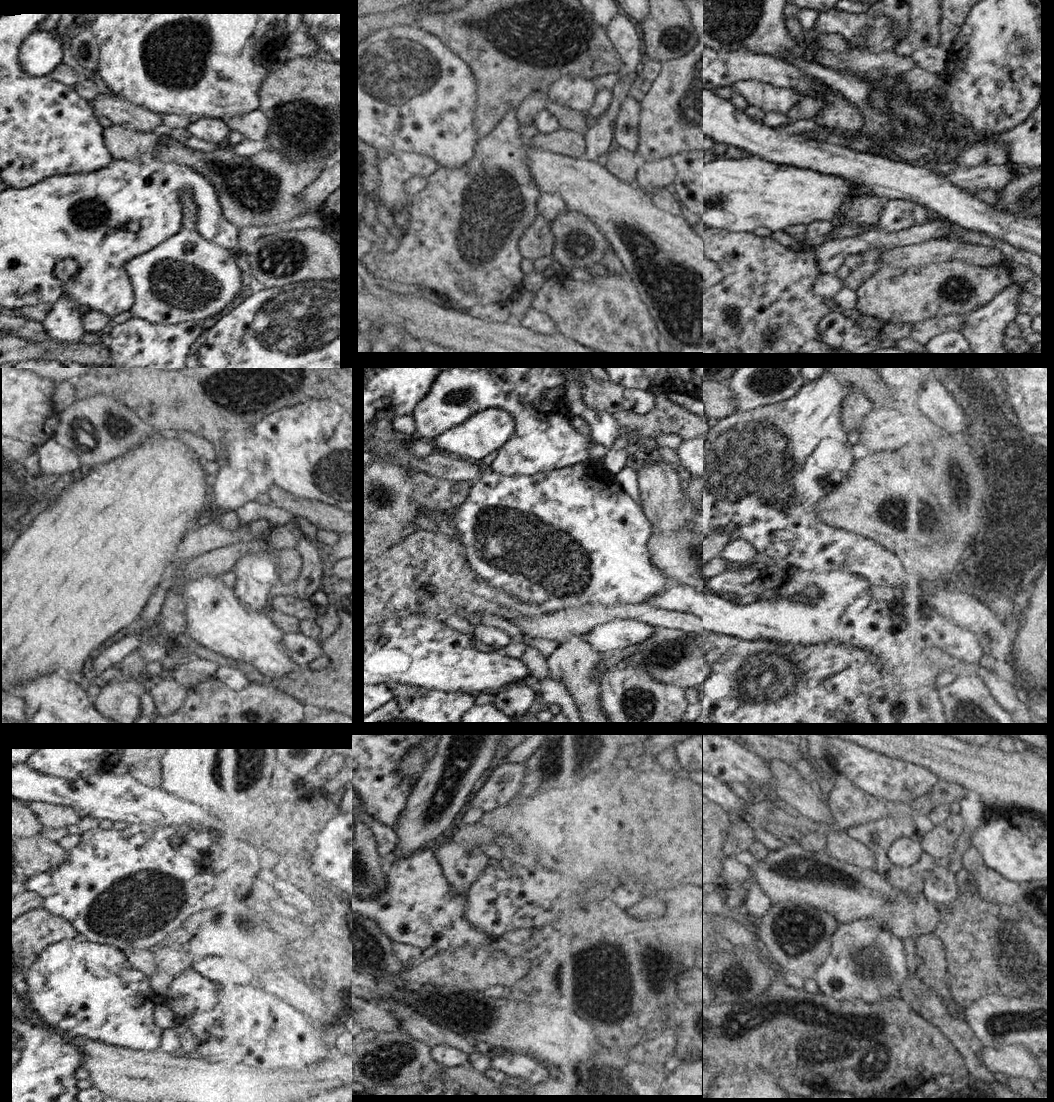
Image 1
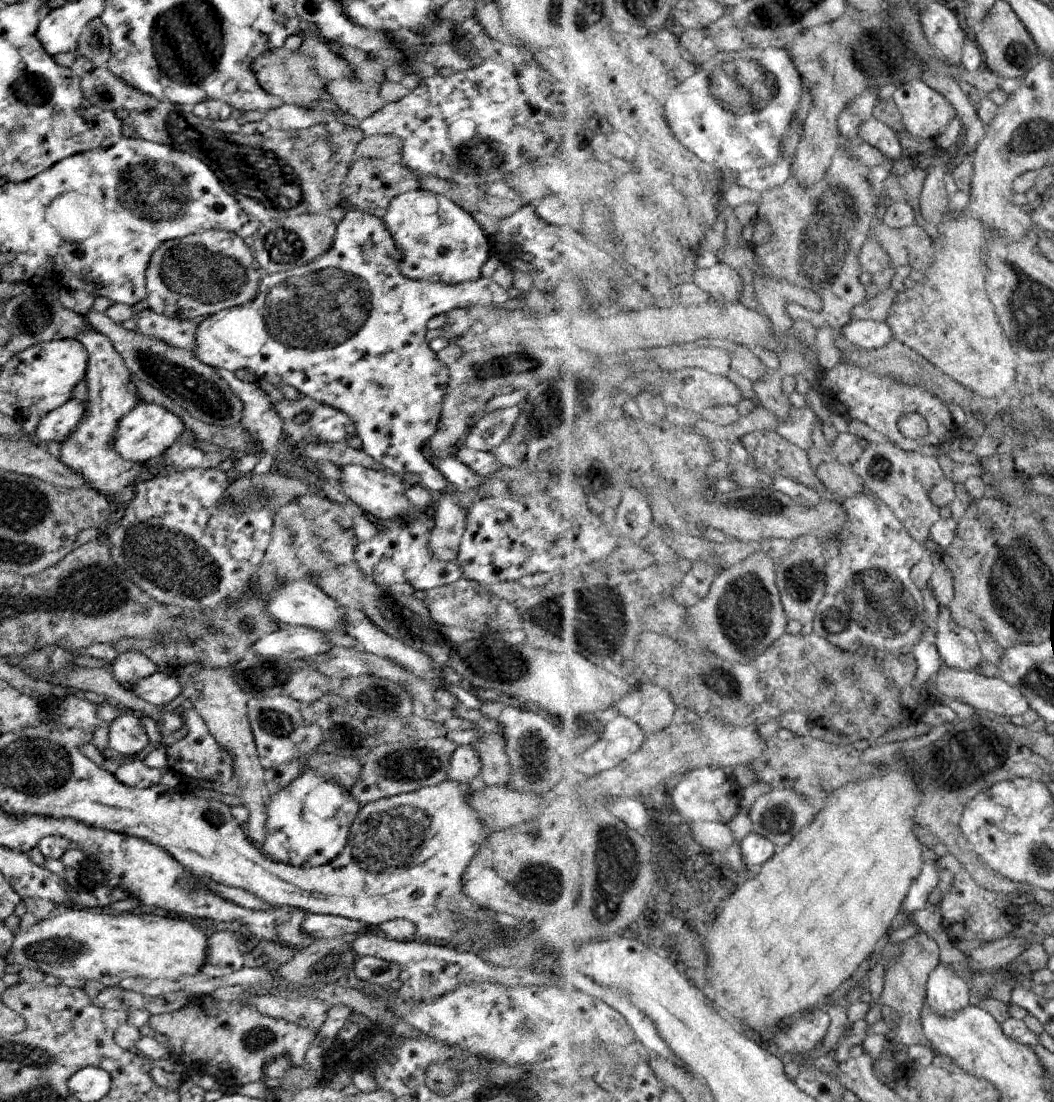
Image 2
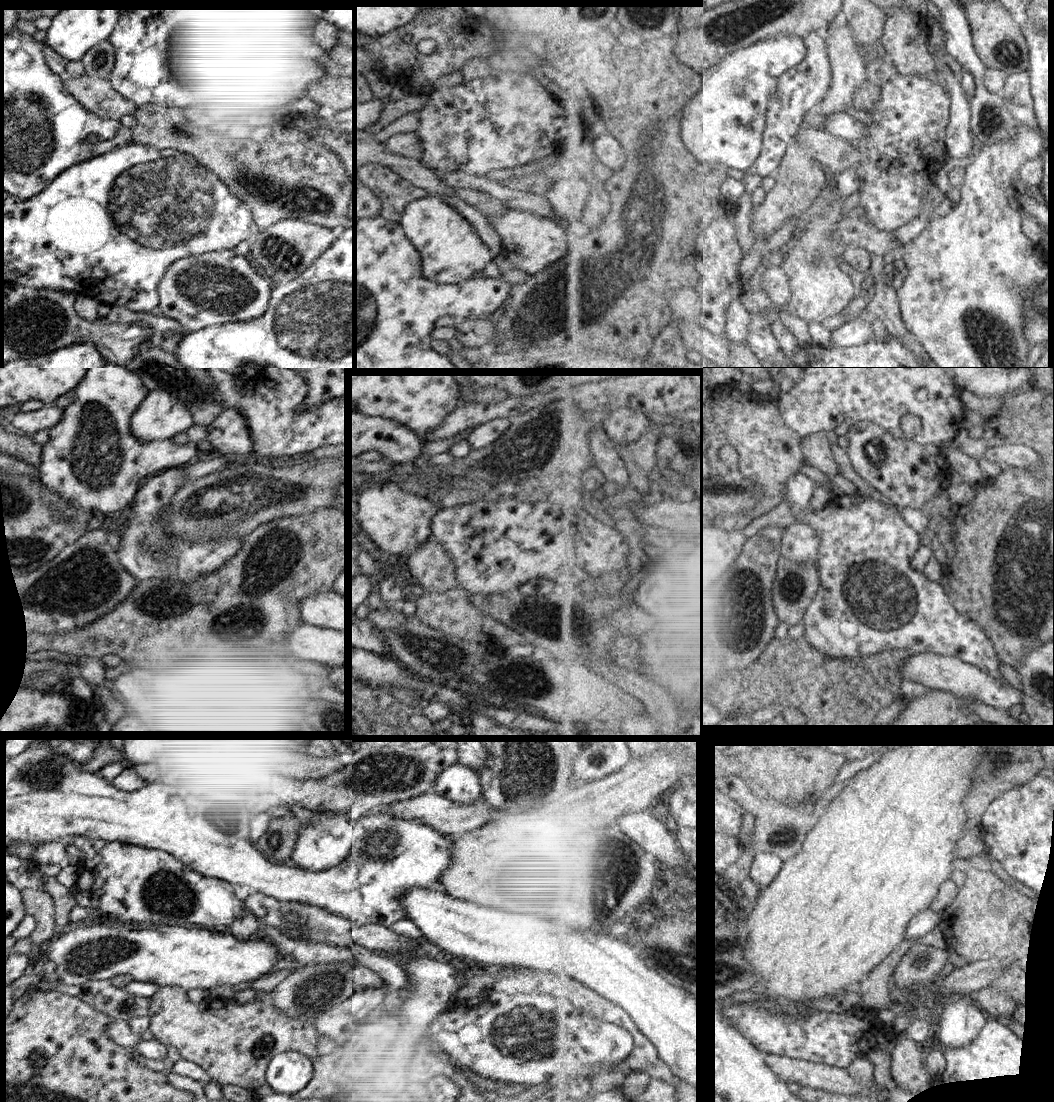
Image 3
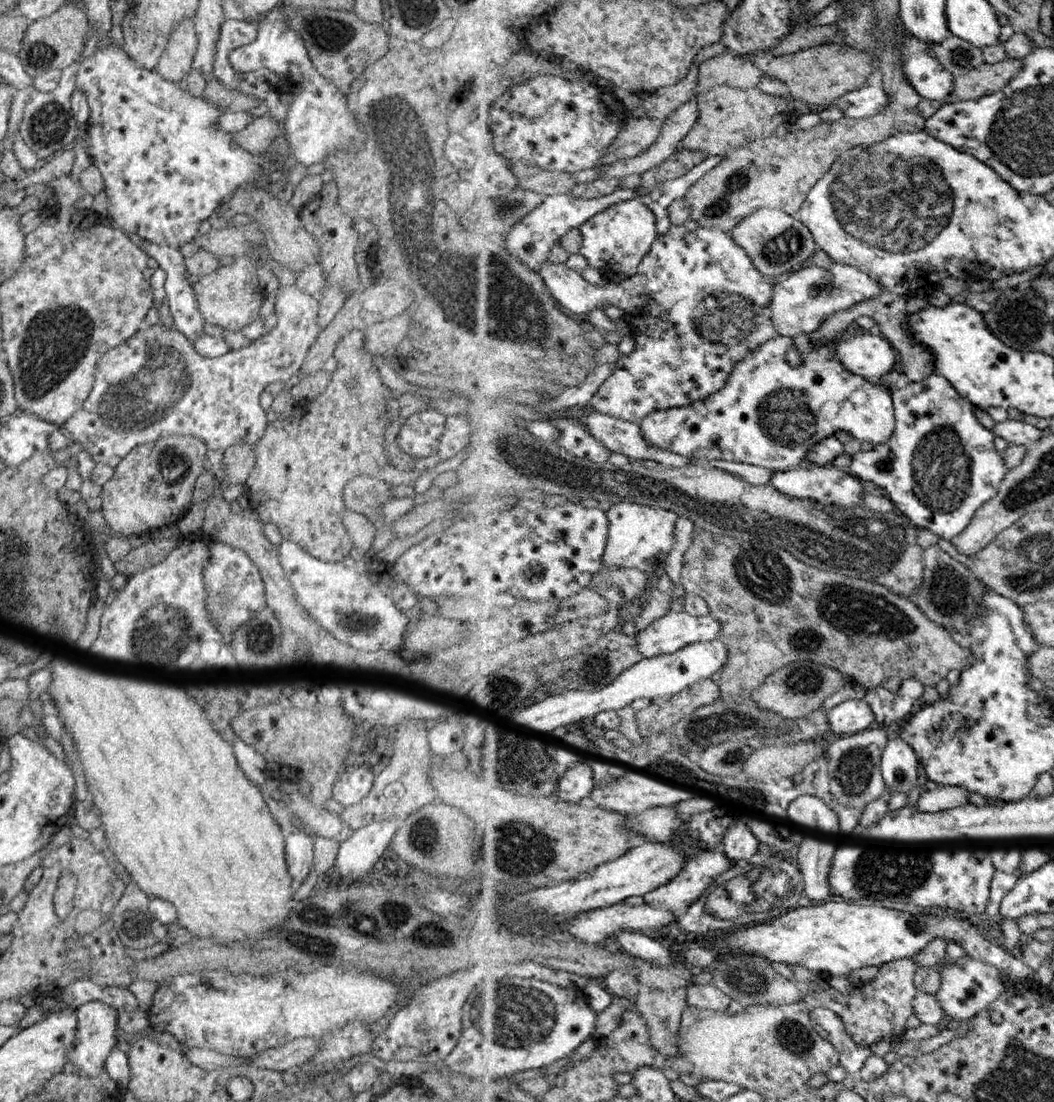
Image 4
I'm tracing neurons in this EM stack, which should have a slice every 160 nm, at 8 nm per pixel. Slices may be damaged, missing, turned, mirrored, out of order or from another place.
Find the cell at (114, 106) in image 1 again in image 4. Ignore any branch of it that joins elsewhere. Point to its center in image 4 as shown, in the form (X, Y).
(989, 78)

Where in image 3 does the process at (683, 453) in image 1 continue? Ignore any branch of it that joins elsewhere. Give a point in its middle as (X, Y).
(398, 523)

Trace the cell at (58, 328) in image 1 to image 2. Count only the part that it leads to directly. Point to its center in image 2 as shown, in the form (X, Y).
(88, 451)

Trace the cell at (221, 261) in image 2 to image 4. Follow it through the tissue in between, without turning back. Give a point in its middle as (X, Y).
(799, 305)

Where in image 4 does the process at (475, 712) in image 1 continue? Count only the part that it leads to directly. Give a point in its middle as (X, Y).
(899, 768)

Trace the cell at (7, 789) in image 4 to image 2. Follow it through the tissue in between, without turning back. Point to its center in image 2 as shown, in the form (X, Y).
(1020, 828)

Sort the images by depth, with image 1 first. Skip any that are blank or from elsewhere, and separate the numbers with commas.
1, 2, 3, 4

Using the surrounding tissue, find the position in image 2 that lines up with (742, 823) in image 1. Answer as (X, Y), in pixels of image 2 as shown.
(749, 460)

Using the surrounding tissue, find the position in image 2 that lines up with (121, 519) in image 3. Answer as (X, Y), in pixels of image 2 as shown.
(128, 524)

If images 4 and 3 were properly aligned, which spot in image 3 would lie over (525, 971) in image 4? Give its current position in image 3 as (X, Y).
(524, 992)

